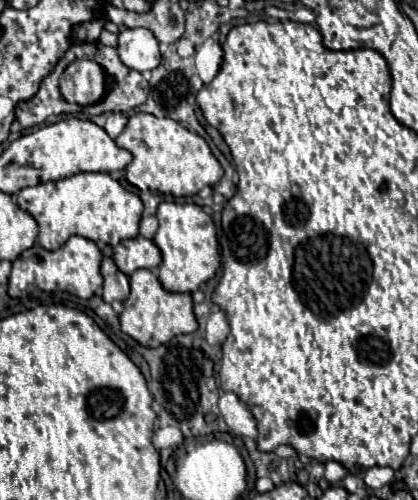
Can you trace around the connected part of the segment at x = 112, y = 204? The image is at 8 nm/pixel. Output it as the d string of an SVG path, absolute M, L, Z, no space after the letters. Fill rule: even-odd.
M82 172L58 182L22 188L16 196L16 204L38 222L38 242L46 250L58 250L74 234L114 248L120 240L138 236L138 224L144 210L142 200L136 194L126 190L118 180L110 178L110 174L102 172Z

